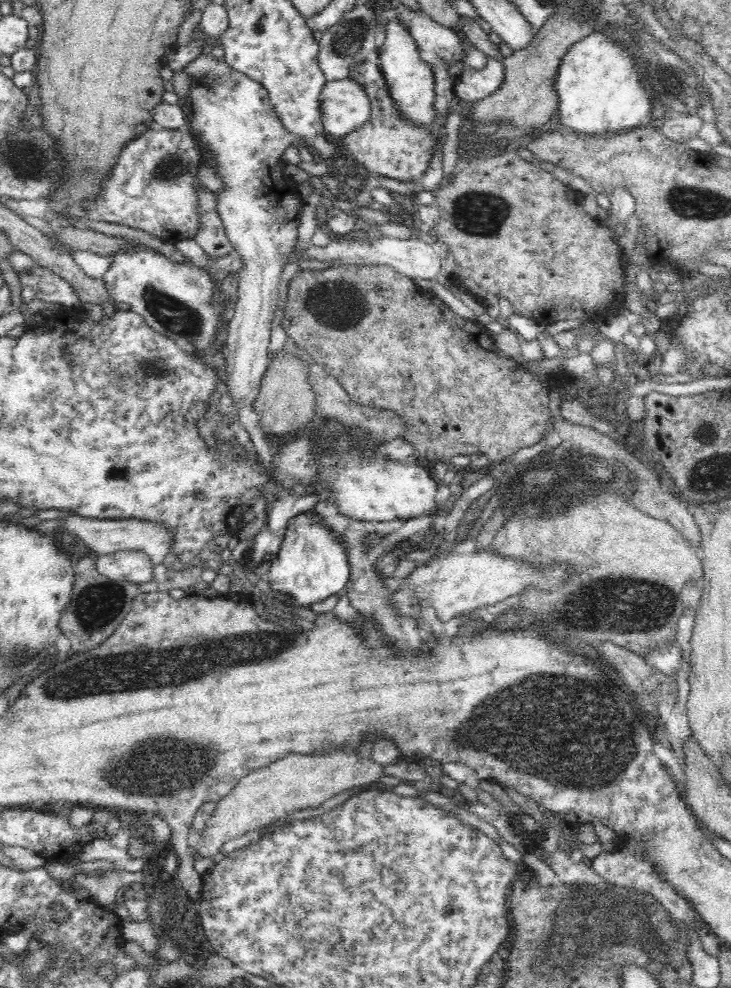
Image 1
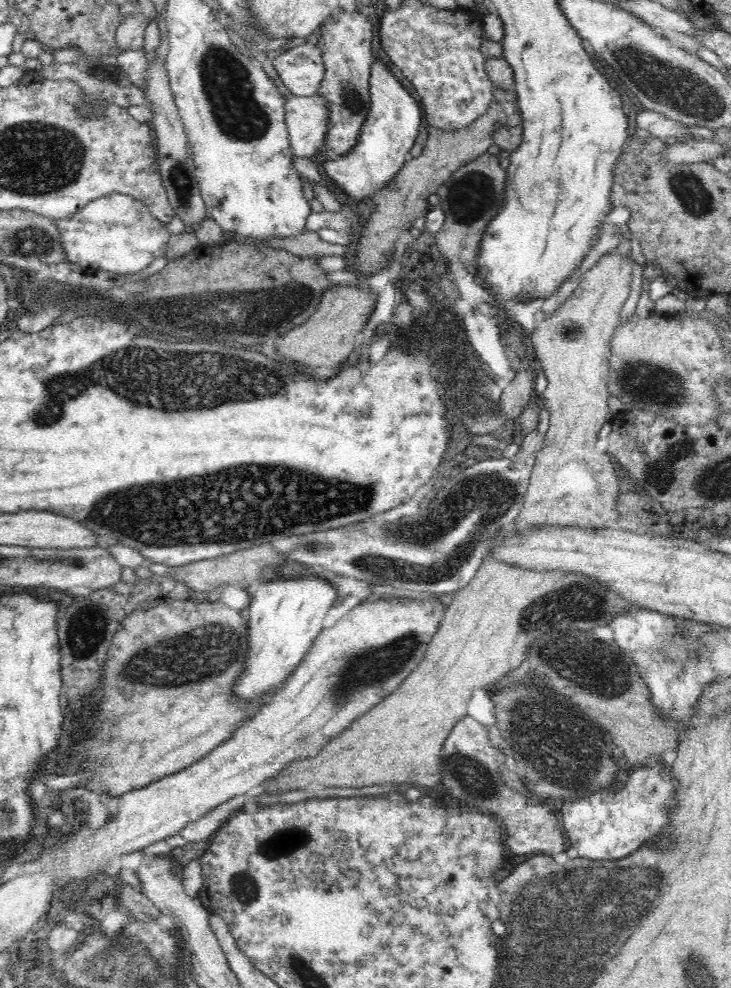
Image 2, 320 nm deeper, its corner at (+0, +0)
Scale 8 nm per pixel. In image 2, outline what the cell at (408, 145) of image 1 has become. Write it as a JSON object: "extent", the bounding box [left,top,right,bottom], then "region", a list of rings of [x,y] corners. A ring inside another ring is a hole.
{"extent":[317,8,375,155],"region":[[[338,8],[324,22],[321,28],[318,45],[321,45],[324,59],[324,78],[317,94],[327,100],[328,130],[325,134],[325,148],[332,148],[339,155],[346,154],[356,144],[361,126],[371,107],[369,80],[372,66],[375,64],[372,42],[372,24],[366,12],[357,8],[351,12]]]}

